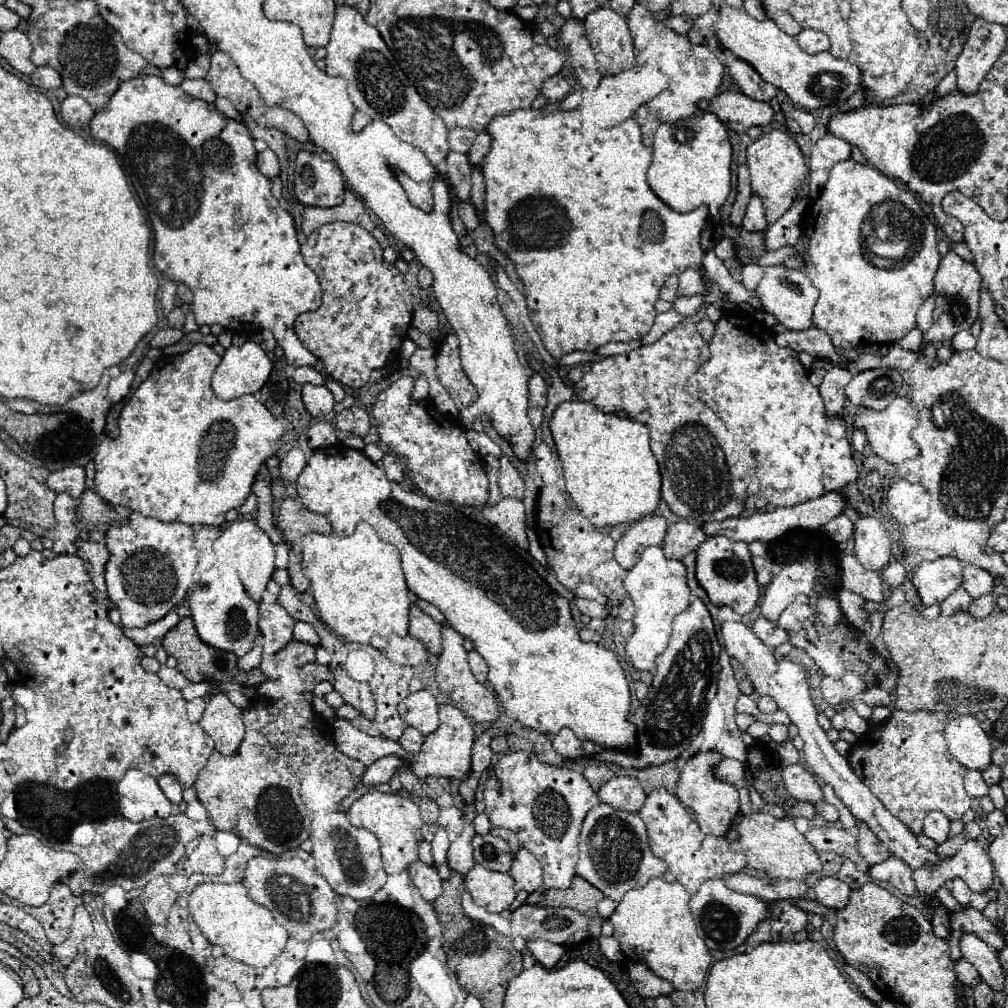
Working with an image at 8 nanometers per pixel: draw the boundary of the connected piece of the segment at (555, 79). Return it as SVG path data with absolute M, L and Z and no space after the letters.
M553 75L543 83L543 95L551 101L561 101L569 91L571 91L571 87L561 75Z

